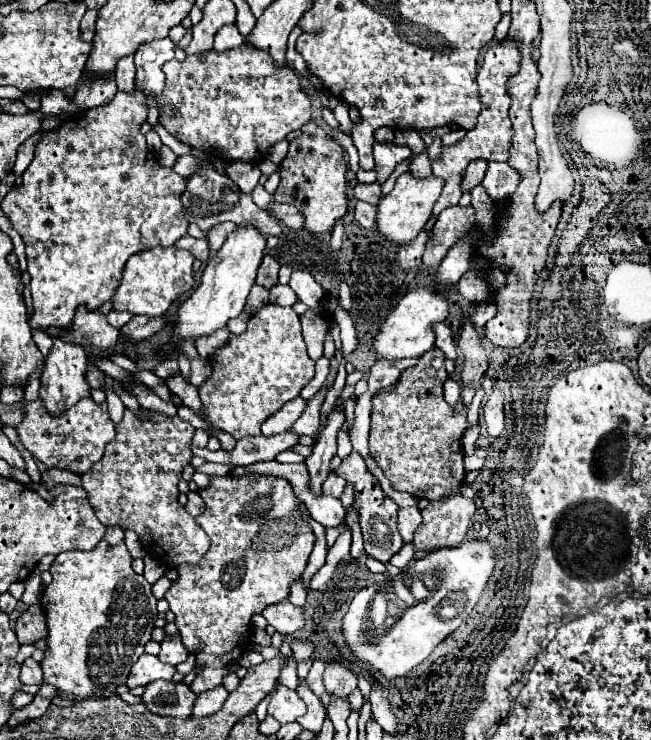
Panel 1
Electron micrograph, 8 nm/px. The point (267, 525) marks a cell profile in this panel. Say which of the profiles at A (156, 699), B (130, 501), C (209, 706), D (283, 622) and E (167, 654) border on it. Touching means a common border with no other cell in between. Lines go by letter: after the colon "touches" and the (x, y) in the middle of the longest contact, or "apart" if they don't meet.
A: touches (193, 690)
B: touches (206, 551)
C: touches (210, 689)
D: touches (273, 604)
E: touches (181, 640)

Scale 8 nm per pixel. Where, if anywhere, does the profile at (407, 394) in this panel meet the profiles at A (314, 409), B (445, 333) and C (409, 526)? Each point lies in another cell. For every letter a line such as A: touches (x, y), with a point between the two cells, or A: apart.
A: apart
B: touches (441, 350)
C: touches (417, 526)

